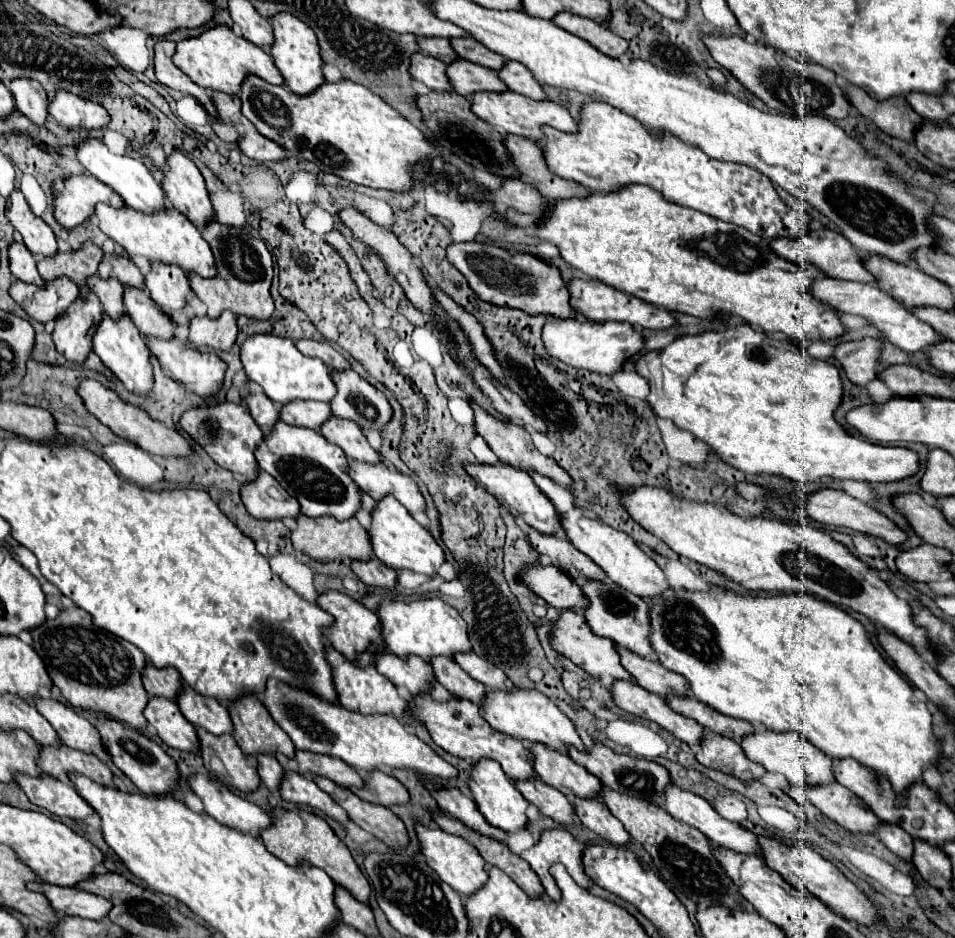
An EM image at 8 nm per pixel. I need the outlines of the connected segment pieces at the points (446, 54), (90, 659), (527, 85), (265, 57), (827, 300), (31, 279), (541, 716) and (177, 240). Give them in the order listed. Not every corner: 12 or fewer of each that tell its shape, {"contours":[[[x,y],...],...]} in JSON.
{"contours":[[[417,38],[425,54],[449,64],[457,58],[445,38]],[[81,608],[35,628],[69,704],[147,726],[147,660]],[[505,62],[499,80],[513,92],[545,100],[533,74],[519,62]],[[215,24],[177,42],[199,86],[237,94],[247,74],[283,84],[273,58]],[[813,280],[815,300],[863,316],[891,344],[925,350],[939,334],[875,284]],[[23,242],[11,244],[9,266],[17,280],[45,284]],[[537,690],[491,692],[481,710],[497,732],[561,754],[587,746]],[[97,204],[99,228],[132,257],[215,278],[201,232],[165,204],[153,216]]]}

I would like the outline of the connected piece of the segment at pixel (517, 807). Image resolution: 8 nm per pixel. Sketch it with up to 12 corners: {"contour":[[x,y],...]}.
{"contour":[[481,760],[469,788],[485,820],[527,828],[529,802],[495,760]]}

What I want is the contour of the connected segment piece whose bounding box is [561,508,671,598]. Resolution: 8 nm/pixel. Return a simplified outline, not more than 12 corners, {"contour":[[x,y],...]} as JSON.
{"contour":[[561,514],[565,534],[621,588],[671,590],[665,572],[625,532]]}

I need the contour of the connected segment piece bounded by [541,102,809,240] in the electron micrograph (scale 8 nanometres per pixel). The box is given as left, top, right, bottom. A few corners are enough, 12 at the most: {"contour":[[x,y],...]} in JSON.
{"contour":[[605,102],[545,164],[601,192],[645,184],[767,240],[807,232],[773,180],[657,140]]}

